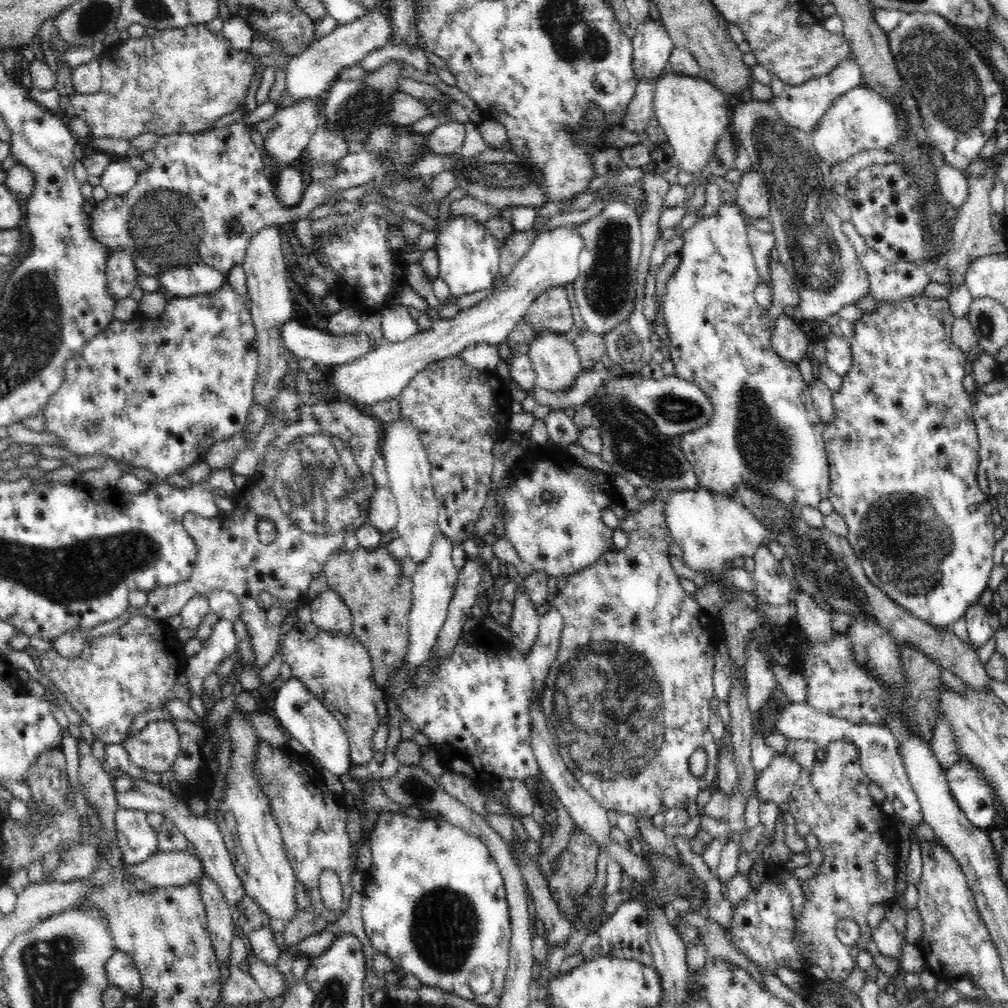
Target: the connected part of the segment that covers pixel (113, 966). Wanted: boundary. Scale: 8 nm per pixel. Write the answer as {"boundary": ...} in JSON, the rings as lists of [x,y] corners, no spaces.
{"boundary":[[[116,950],[105,967],[107,978],[112,985],[119,986],[126,996],[134,998],[141,992],[141,975],[132,958]]]}

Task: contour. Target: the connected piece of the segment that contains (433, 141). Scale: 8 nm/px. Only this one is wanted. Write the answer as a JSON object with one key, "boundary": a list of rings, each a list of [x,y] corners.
{"boundary":[[[448,121],[428,132],[429,150],[441,155],[454,154],[466,138],[466,125],[462,122]]]}

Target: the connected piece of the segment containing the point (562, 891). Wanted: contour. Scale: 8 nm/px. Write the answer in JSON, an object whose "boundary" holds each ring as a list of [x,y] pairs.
{"boundary":[[[576,830],[560,856],[560,868],[550,876],[550,896],[557,908],[574,922],[574,898],[584,894],[596,878],[596,856],[600,848],[590,835]]]}

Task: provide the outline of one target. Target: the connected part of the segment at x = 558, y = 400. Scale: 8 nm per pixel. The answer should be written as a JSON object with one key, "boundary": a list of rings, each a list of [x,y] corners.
{"boundary":[[[612,365],[610,369],[583,370],[578,374],[574,386],[558,392],[548,392],[538,385],[533,390],[536,405],[548,406],[552,412],[557,412],[566,407],[578,407],[589,400],[600,383],[613,380],[624,375],[621,366]]]}

